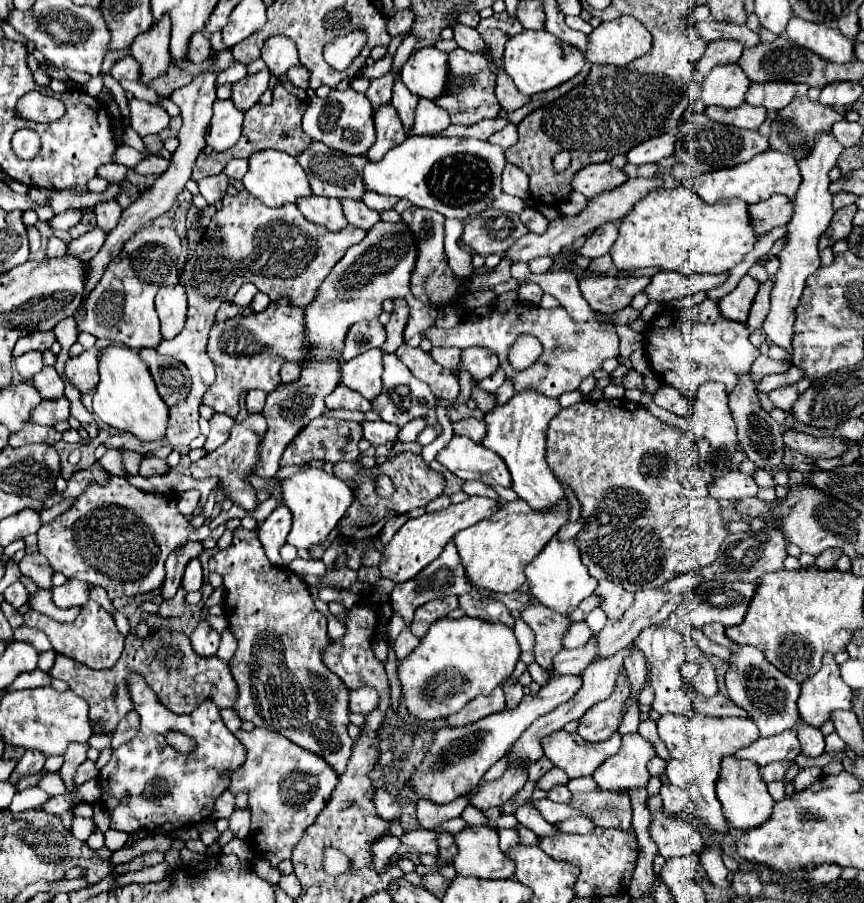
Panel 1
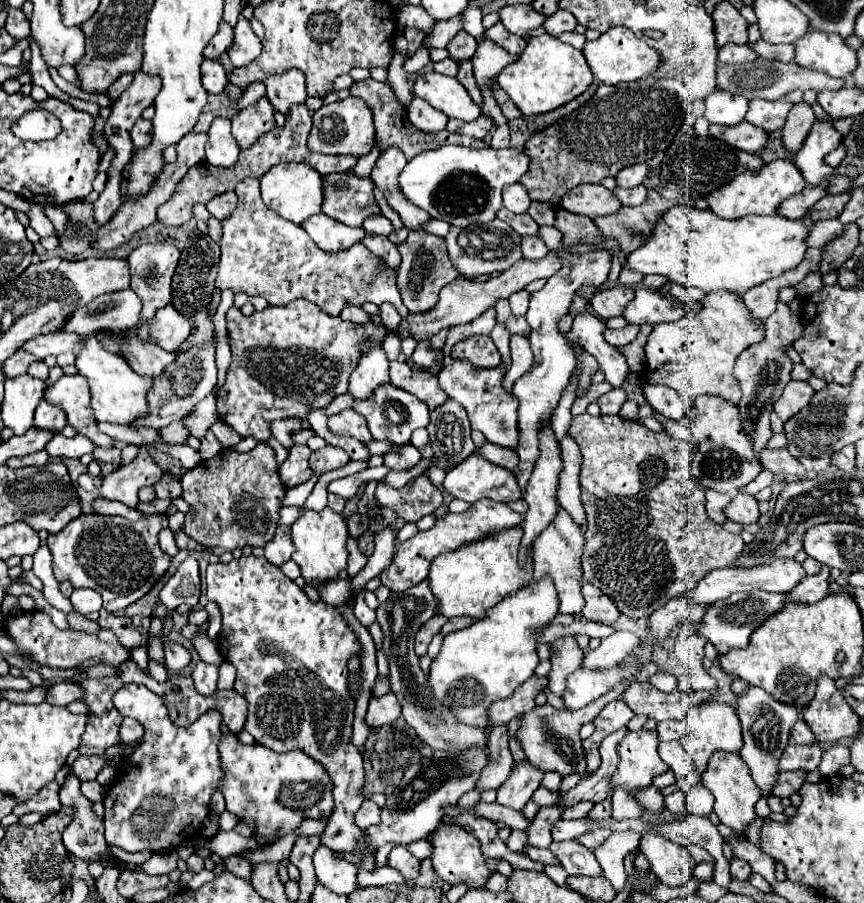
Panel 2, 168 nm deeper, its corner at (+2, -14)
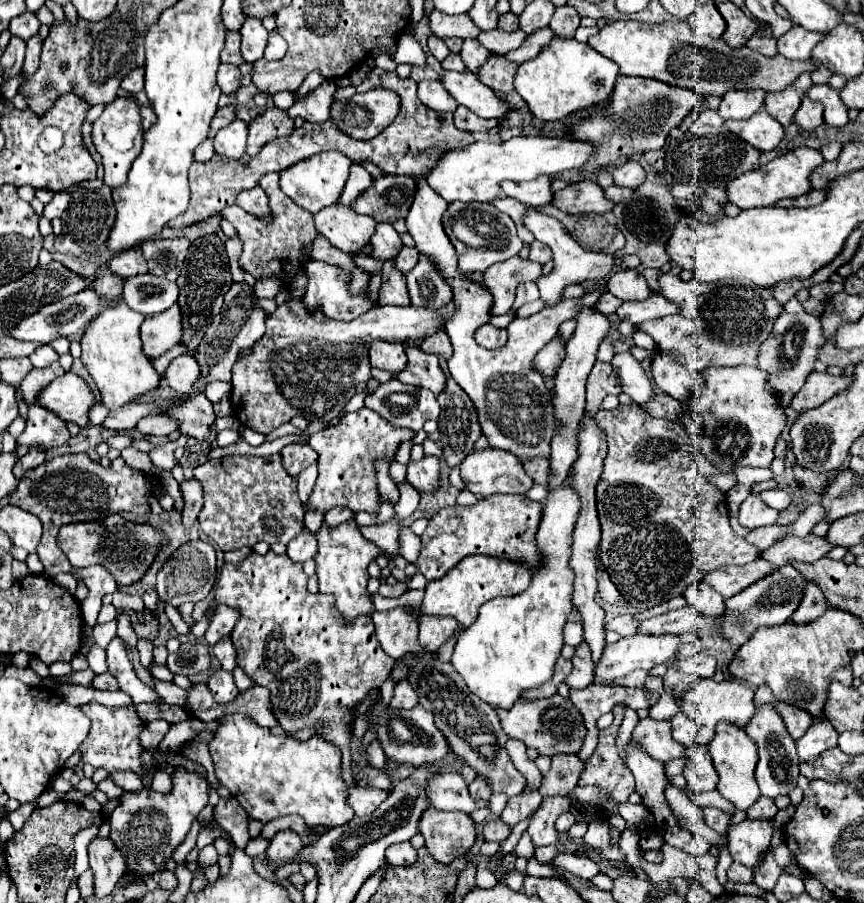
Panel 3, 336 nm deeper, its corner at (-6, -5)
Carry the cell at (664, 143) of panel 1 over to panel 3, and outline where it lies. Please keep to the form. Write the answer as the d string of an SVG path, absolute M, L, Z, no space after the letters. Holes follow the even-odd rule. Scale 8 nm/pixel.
M627 161L623 163L621 167L617 167L613 173L613 179L615 179L615 185L621 185L621 187L639 187L639 183L643 183L645 179L645 169L641 167L641 163L637 161Z

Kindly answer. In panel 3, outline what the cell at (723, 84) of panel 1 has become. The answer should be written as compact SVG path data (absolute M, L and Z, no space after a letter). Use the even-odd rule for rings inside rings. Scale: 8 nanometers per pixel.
M747 89L747 91L727 91L721 97L719 115L723 119L749 119L763 105L765 91Z

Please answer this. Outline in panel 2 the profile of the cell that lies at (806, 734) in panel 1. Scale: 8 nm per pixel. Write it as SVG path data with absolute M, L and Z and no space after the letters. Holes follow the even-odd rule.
M799 718L795 722L795 726L791 728L791 734L789 734L789 744L813 744L815 742L815 736L811 732L811 728L805 724L803 718Z

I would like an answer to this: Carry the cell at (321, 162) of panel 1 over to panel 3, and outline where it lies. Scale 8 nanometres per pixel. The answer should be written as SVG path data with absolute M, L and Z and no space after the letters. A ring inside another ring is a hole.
M383 175L351 203L351 209L371 215L375 221L393 223L407 215L413 193L415 183L409 175Z

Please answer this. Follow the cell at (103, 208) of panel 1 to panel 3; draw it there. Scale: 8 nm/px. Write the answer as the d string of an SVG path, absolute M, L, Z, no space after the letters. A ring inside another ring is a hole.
M117 97L113 103L109 103L103 111L103 115L93 123L93 145L103 157L105 165L105 185L109 189L121 187L123 181L127 181L127 171L131 167L131 161L139 155L143 145L143 127L139 117L141 105L133 97Z

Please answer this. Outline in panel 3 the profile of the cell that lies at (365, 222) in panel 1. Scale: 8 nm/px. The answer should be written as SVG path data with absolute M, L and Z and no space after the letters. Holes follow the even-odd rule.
M403 245L401 251L399 251L399 255L395 257L395 267L397 267L401 273L411 271L411 269L415 267L415 263L417 263L417 255L419 255L419 251L415 251L415 247Z

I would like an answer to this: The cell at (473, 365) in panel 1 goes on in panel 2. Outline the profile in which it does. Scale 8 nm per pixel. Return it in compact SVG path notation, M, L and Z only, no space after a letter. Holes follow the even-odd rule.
M471 336L461 342L457 342L451 350L451 356L467 358L471 360L477 368L495 368L501 364L501 356L497 352L495 342L491 336Z

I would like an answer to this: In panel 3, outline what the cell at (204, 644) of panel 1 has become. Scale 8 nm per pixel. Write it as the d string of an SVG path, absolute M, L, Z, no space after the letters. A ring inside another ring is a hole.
M217 669L217 671L209 677L207 687L211 689L211 693L213 693L213 697L215 697L217 703L229 703L229 701L233 701L233 699L237 697L237 693L239 693L237 685L233 683L233 675L231 675L229 671L225 671L225 669Z

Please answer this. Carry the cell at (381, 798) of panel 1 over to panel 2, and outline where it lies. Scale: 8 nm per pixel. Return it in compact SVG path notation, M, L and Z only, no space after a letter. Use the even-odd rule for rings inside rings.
M365 800L363 806L357 810L355 814L355 824L363 830L363 828L369 828L371 824L379 824L379 806L373 802L373 800Z

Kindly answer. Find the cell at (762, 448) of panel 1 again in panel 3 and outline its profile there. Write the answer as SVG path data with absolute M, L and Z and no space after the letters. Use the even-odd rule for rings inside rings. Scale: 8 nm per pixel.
M791 299L787 305L783 305L783 313L775 319L775 327L769 333L767 341L759 345L757 355L757 367L761 371L767 371L767 383L779 391L779 405L787 407L793 395L803 387L805 377L813 371L813 361L817 359L817 347L823 345L823 331L821 321L815 315L805 313L801 303L797 299Z

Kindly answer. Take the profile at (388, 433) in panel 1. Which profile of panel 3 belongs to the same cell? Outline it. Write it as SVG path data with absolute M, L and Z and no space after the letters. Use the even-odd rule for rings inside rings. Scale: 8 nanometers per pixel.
M425 455L419 461L409 461L407 481L419 491L435 491L439 485L439 459L433 455Z

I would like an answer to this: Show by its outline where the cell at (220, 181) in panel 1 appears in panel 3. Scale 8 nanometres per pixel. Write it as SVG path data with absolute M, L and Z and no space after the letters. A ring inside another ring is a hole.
M253 187L247 191L241 191L235 199L235 205L239 205L241 209L253 213L253 215L265 215L269 213L269 203L267 203L267 195L261 187Z

